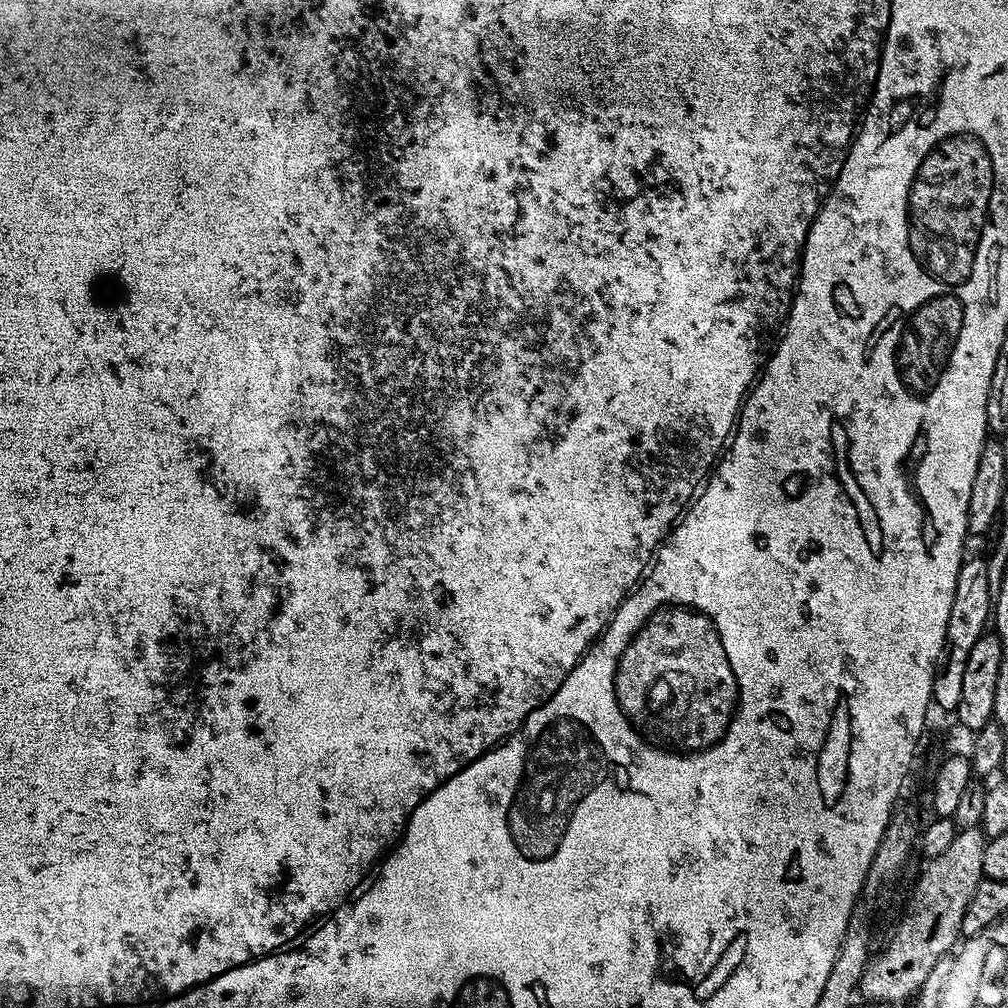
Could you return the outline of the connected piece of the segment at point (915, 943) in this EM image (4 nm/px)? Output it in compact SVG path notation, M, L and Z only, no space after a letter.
M979 827L961 828L954 842L938 858L925 863L924 873L916 880L916 889L908 900L904 917L896 924L892 937L884 949L869 959L868 969L860 979L861 997L876 1004L900 1004L911 1001L926 982L934 962L949 955L961 939L962 914L978 890L978 882L985 879L982 854L986 837Z

